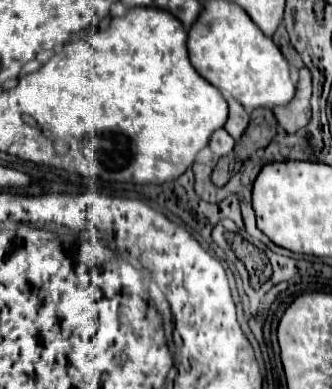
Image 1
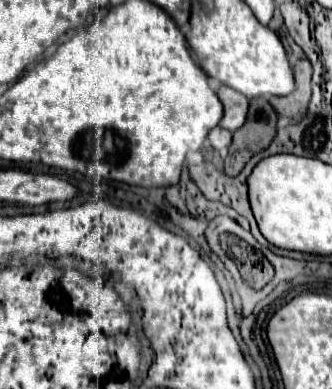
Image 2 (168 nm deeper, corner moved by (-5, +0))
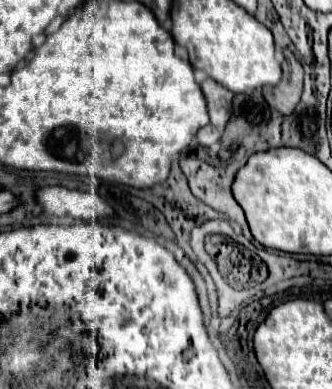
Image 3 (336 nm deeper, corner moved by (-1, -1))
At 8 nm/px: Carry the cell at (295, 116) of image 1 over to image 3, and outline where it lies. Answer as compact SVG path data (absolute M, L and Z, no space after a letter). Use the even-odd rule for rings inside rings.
M283 51L283 55L285 55L285 59L281 63L283 77L281 77L279 85L275 85L271 89L265 87L263 97L271 107L275 107L283 115L289 115L289 113L293 113L293 109L299 103L301 93L303 93L303 67L291 51Z

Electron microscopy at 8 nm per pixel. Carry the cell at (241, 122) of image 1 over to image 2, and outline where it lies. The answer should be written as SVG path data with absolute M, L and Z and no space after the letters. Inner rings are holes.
M219 86L217 92L219 92L219 98L221 98L223 108L225 108L225 114L219 122L219 126L229 130L229 132L235 132L247 120L249 100L243 94L239 94L239 92L235 92L233 88L227 88L227 86Z

